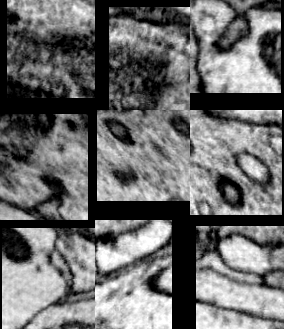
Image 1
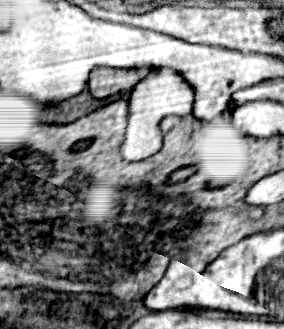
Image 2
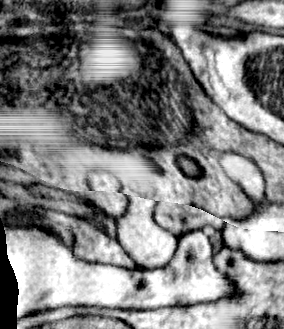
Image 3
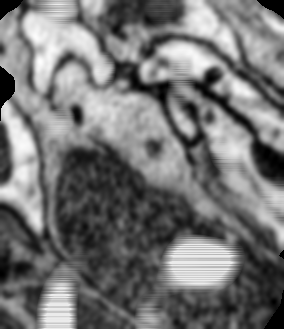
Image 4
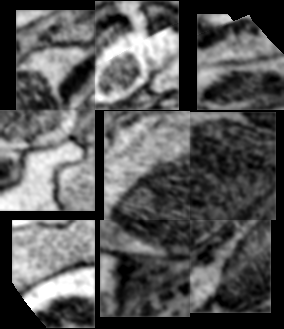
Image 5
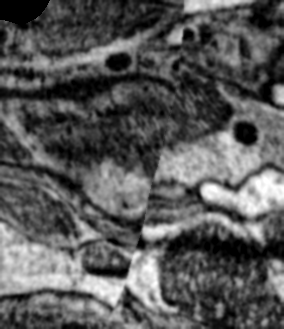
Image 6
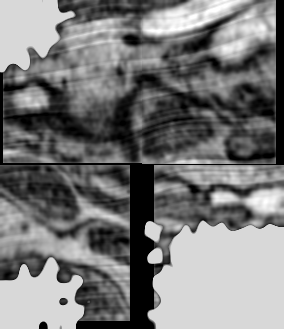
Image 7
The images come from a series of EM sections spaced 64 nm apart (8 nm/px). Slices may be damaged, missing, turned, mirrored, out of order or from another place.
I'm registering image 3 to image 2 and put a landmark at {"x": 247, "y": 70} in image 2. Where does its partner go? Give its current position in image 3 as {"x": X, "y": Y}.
{"x": 229, "y": 289}

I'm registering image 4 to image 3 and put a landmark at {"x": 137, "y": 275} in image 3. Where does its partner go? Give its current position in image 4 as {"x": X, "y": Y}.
{"x": 209, "y": 82}

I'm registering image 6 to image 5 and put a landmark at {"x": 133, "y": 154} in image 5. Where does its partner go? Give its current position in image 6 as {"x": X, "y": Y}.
{"x": 164, "y": 170}

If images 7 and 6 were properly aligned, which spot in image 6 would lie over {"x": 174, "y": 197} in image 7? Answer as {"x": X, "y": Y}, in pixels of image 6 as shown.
{"x": 162, "y": 189}

